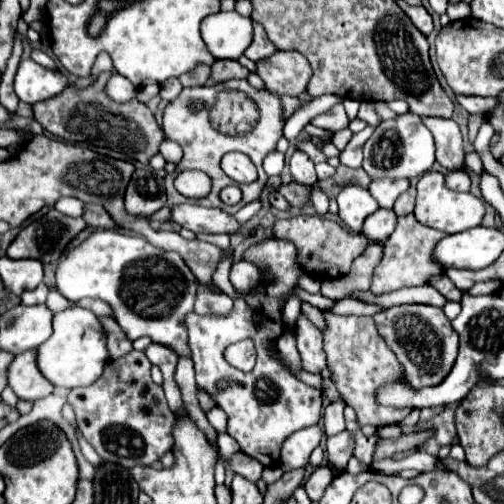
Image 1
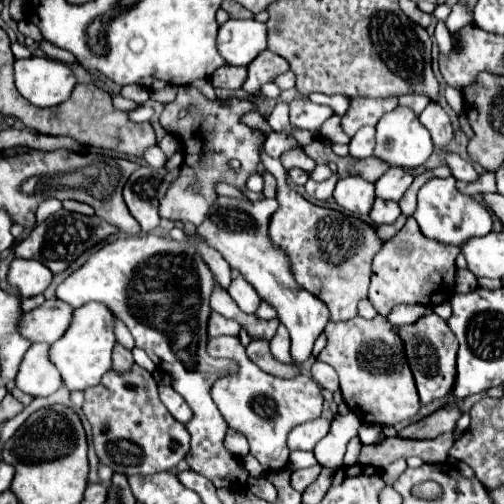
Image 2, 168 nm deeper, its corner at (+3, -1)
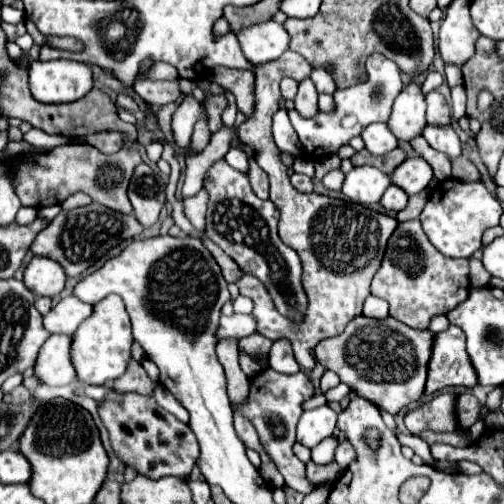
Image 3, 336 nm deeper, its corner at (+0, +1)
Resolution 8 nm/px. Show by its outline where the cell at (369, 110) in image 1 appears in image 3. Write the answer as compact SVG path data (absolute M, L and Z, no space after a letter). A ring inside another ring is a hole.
M315 68L311 72L311 80L313 80L313 84L315 84L315 88L317 88L319 94L333 94L335 92L333 78L325 70L321 70L321 68Z

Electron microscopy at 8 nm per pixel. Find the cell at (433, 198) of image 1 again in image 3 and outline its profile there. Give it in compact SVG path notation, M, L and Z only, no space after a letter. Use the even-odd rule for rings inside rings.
M447 178L431 192L421 212L421 224L427 238L441 254L451 258L469 258L481 248L483 230L497 226L501 214L503 208L499 200L483 186L483 182L461 182L457 178Z

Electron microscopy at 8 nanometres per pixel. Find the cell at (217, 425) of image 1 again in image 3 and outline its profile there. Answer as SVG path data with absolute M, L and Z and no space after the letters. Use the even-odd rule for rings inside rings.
M157 384L157 388L153 390L153 396L175 418L179 418L181 422L189 420L189 412L185 412L185 408L179 404L179 400L175 400L175 396L171 396L171 392L165 392L165 388L161 388L161 384Z

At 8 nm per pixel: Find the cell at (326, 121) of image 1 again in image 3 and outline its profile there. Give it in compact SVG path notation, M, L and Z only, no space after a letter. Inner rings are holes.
M307 78L299 84L299 90L297 90L297 96L295 96L295 110L309 118L313 114L319 112L319 106L317 106L317 90L313 86L313 82Z

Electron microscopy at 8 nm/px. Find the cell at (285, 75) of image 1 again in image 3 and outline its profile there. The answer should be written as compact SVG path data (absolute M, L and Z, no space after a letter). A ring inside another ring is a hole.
M283 78L283 80L281 80L281 96L283 96L283 98L295 98L297 86L299 86L297 80L293 80L293 78Z

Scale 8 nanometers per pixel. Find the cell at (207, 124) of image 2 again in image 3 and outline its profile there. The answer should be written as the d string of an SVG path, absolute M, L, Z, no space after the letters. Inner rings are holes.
M199 190L195 196L191 198L183 198L183 210L187 220L197 228L197 230L205 230L205 212L207 212L207 202L209 202L209 194L203 190Z

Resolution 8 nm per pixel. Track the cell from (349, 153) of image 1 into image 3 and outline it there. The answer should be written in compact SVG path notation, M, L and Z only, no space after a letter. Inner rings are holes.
M369 124L363 132L361 138L365 142L365 148L373 154L387 154L397 148L397 138L389 132L387 124Z

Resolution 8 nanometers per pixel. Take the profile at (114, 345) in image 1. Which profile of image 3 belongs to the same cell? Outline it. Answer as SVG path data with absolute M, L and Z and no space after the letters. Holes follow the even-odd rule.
M135 360L129 362L129 368L125 370L123 376L119 376L113 382L113 388L119 392L141 392L141 394L151 394L155 384L149 380L147 372L143 370L143 366Z

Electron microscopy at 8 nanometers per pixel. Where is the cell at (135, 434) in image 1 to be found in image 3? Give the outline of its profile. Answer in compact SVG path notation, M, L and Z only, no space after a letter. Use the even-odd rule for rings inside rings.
M109 390L105 400L99 402L99 416L109 432L111 448L115 456L129 468L135 468L137 474L143 474L151 480L163 478L163 476L179 476L185 478L197 456L197 438L193 436L191 428L183 422L179 422L173 414L165 412L153 396L141 396L133 392L117 392Z

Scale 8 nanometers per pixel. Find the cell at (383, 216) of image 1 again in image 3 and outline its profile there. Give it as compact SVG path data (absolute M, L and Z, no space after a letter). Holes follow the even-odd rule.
M389 186L381 198L381 204L389 214L397 214L407 206L407 194L397 186Z

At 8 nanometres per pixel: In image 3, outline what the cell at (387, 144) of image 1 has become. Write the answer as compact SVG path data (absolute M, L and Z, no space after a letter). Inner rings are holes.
M409 84L397 96L393 104L393 112L387 122L389 130L397 136L397 140L411 142L413 138L421 136L427 122L425 122L425 96L417 84Z

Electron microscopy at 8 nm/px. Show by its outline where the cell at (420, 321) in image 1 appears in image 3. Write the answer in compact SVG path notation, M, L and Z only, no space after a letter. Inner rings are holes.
M449 326L445 332L435 334L433 352L429 360L429 374L425 394L447 386L475 386L477 374L465 350L465 334L457 326Z

